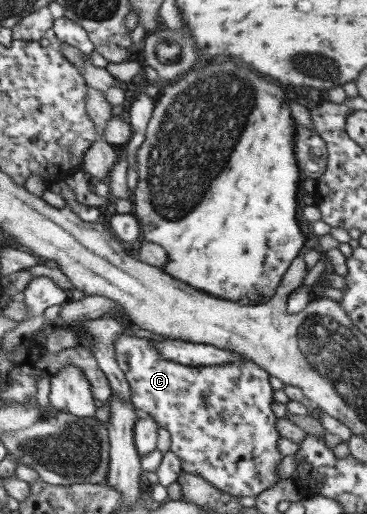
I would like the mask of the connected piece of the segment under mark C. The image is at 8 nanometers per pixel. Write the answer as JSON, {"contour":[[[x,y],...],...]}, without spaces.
{"contour":[[[120,318],[120,323],[124,325],[124,334],[116,342],[116,359],[130,383],[132,402],[142,413],[154,416],[160,426],[170,433],[170,449],[182,459],[182,470],[198,473],[214,487],[239,498],[256,497],[272,488],[281,479],[276,470],[284,456],[276,448],[281,435],[279,418],[274,412],[274,388],[268,371],[254,361],[226,366],[188,366],[168,360],[152,339],[130,336],[134,325],[128,319]]]}

